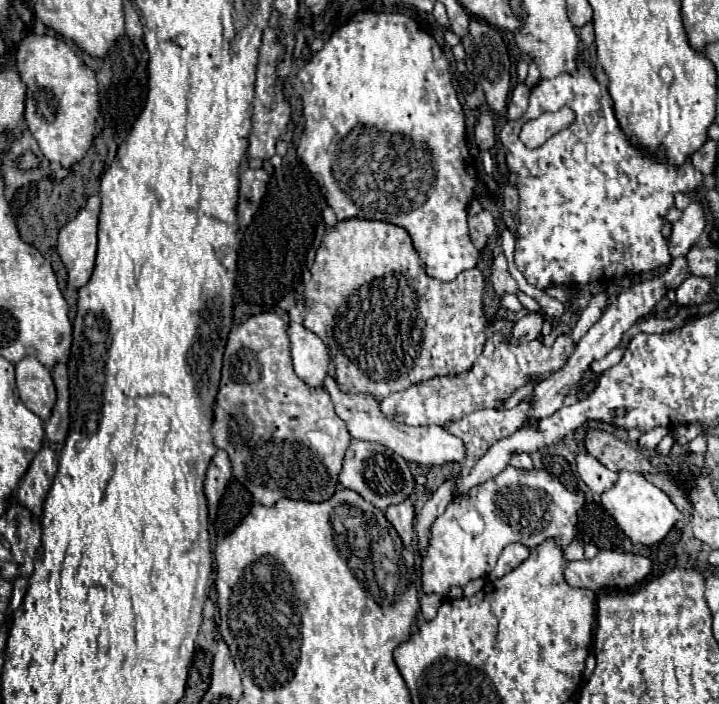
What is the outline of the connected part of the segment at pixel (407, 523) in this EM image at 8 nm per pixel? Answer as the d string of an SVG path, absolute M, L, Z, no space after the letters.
M405 500L403 504L387 506L383 510L383 514L393 524L393 528L397 530L399 538L403 540L403 544L407 548L411 548L411 544L413 544L413 516L415 516L411 500Z

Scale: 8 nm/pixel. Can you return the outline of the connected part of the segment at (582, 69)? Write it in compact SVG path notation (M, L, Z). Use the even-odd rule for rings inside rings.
M579 66L577 74L561 74L555 80L543 80L531 90L529 110L519 120L507 120L499 134L505 148L507 166L517 174L519 190L519 228L515 264L525 280L535 288L549 288L561 284L589 284L597 280L613 280L629 272L651 272L671 264L669 242L663 238L661 228L667 210L673 206L677 192L695 192L703 174L697 172L687 160L683 166L669 166L663 160L663 150L647 156L643 150L633 148L619 128L613 112L613 100L605 88L599 86L587 66ZM569 106L575 112L575 122L551 136L543 146L529 150L519 140L521 126L543 112L557 112Z

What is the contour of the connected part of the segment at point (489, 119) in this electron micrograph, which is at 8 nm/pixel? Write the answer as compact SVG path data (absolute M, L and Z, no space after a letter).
M491 112L481 114L475 126L475 142L480 150L491 150L495 144L495 118Z

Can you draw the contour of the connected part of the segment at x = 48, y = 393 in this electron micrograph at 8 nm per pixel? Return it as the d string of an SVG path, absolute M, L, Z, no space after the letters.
M27 356L19 364L15 364L15 370L17 370L17 390L23 404L39 418L47 420L57 400L51 372L33 356Z

